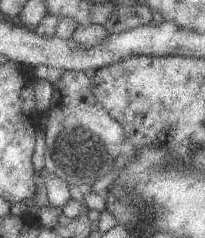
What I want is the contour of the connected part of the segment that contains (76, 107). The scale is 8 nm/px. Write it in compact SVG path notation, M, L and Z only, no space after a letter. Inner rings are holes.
M66 70L53 84L52 104L41 123L46 133L45 169L69 185L90 187L115 167L121 152L125 130L95 97L95 81L91 74Z

